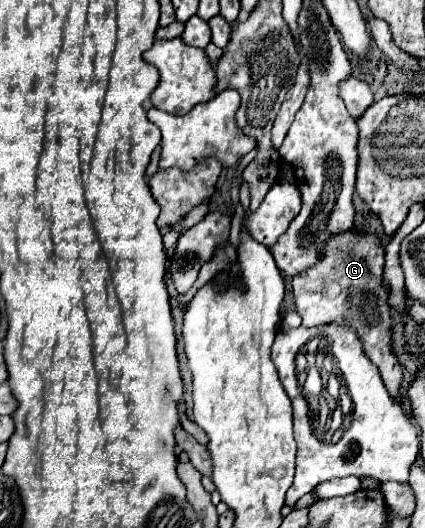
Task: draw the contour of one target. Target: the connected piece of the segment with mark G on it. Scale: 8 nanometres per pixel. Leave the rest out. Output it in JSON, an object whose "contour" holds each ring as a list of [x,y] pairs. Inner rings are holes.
{"contour":[[[358,230],[342,232],[340,236],[332,238],[332,244],[328,244],[328,252],[324,252],[324,260],[320,260],[316,268],[310,268],[308,272],[304,272],[304,276],[292,280],[294,304],[296,312],[302,316],[304,326],[328,324],[344,316],[350,318],[352,326],[356,328],[356,332],[360,332],[360,338],[364,340],[364,350],[368,352],[368,358],[378,366],[388,392],[398,402],[402,372],[390,350],[392,320],[388,312],[386,288],[382,284],[382,266],[384,246],[374,234],[362,234]],[[348,292],[354,292],[352,304],[346,302]]]}

